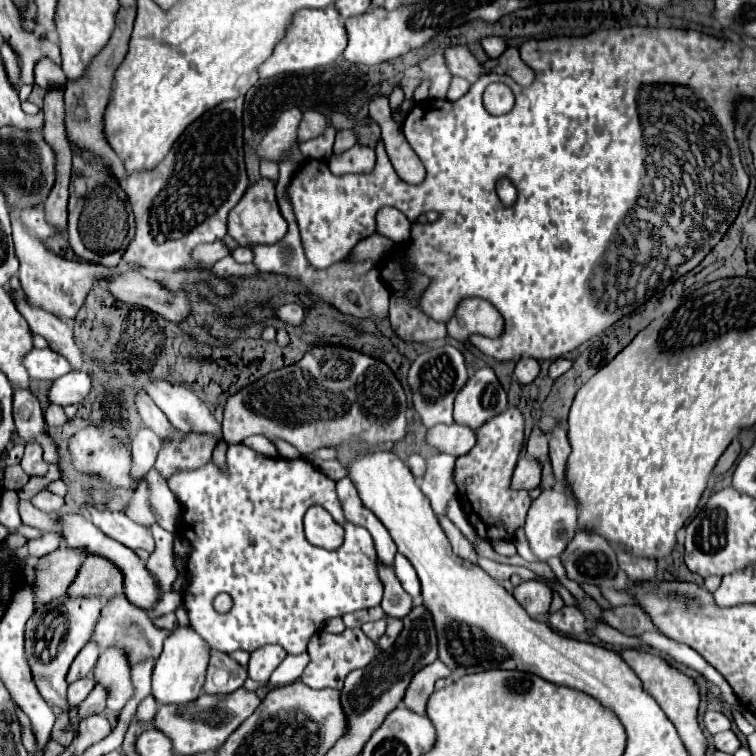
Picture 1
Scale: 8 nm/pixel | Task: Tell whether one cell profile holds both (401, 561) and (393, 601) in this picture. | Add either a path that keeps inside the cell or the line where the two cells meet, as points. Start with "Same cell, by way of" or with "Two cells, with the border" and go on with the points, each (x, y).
Two cells, with the border (392, 565), (395, 574), (397, 578), (400, 580), (405, 592), (407, 592), (407, 594), (410, 594), (410, 596), (412, 596), (415, 602)

